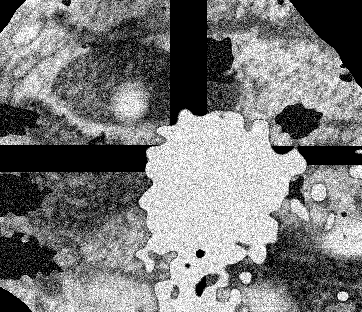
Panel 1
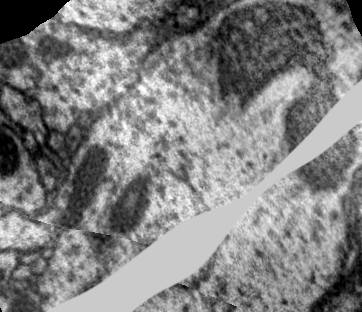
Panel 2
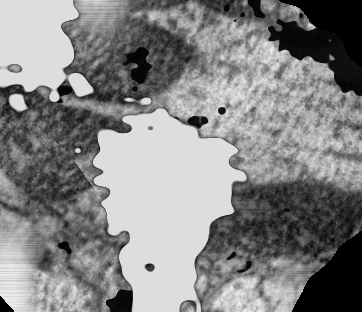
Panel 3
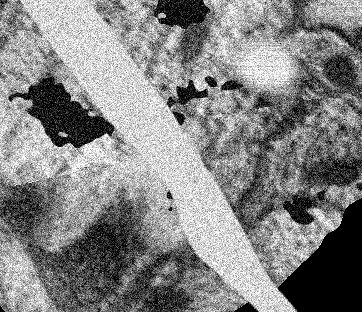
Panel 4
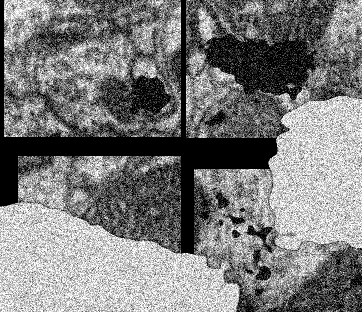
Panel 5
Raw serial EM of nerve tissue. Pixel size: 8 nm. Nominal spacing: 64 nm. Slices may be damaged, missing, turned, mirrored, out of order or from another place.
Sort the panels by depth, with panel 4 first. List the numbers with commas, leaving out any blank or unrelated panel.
4, 2, 1, 3, 5

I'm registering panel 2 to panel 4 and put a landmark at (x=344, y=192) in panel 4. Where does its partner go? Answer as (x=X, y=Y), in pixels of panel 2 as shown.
(x=50, y=30)

